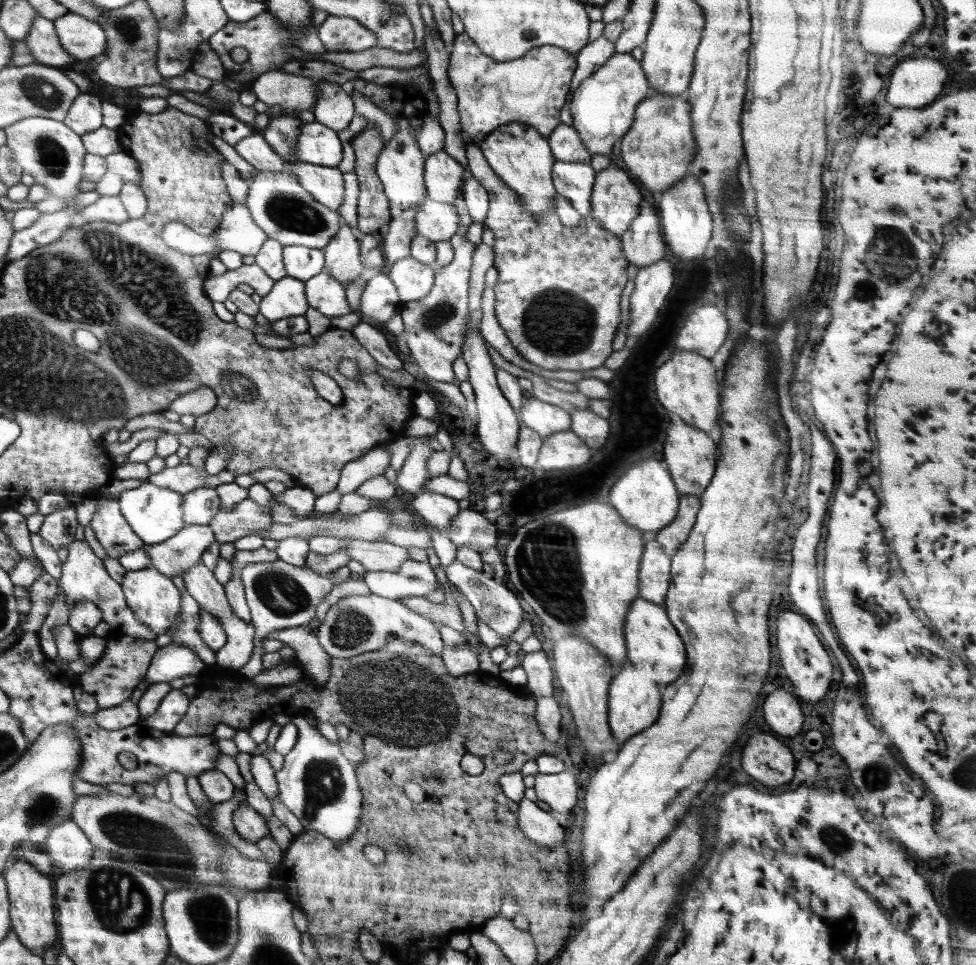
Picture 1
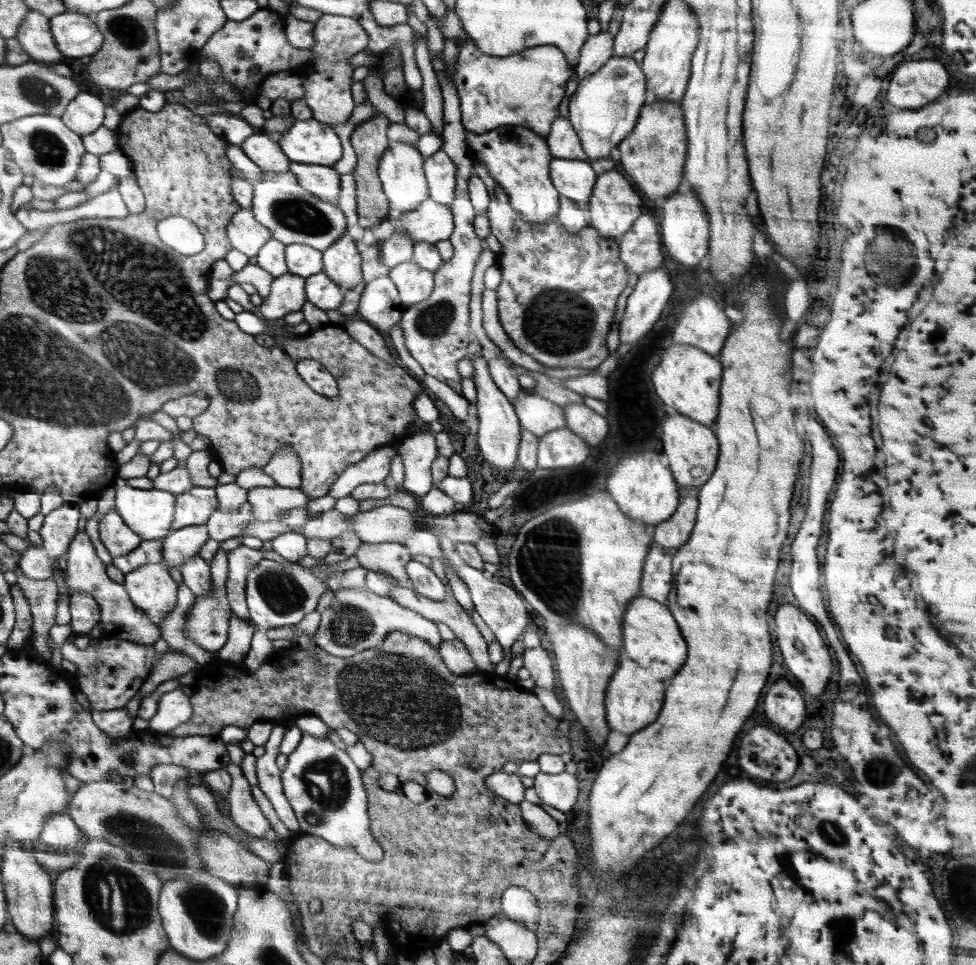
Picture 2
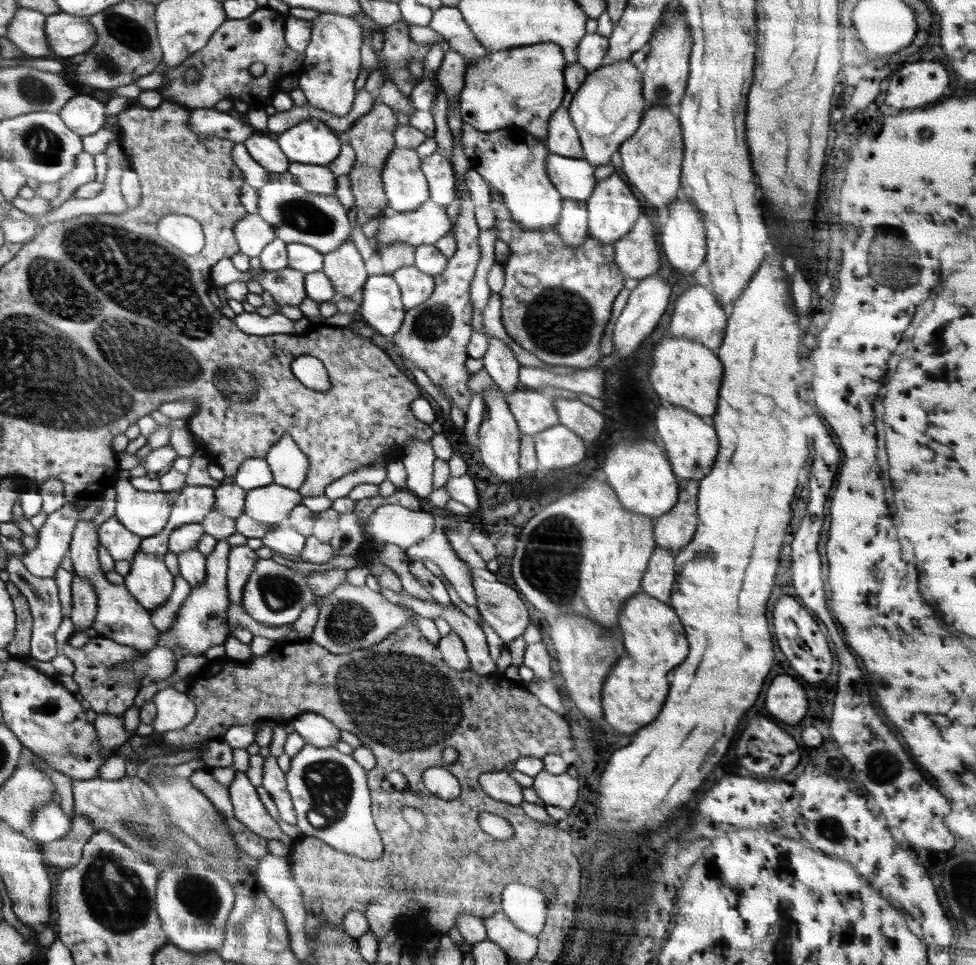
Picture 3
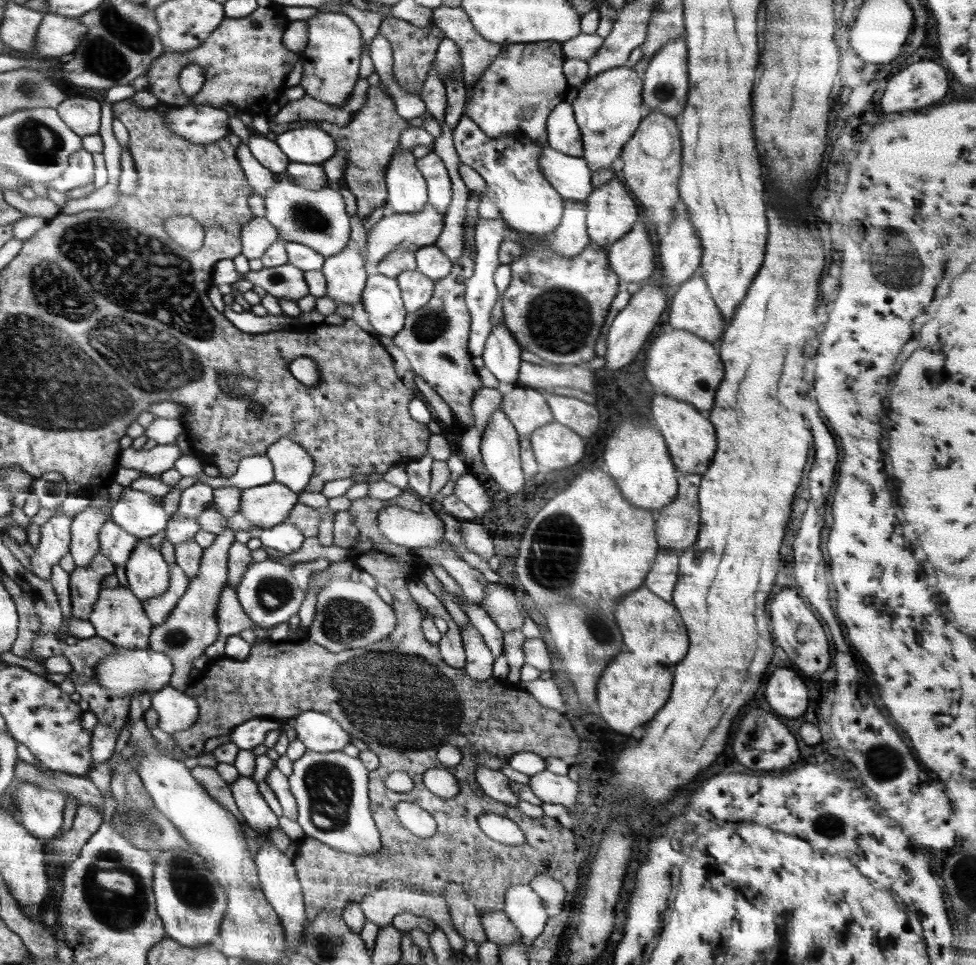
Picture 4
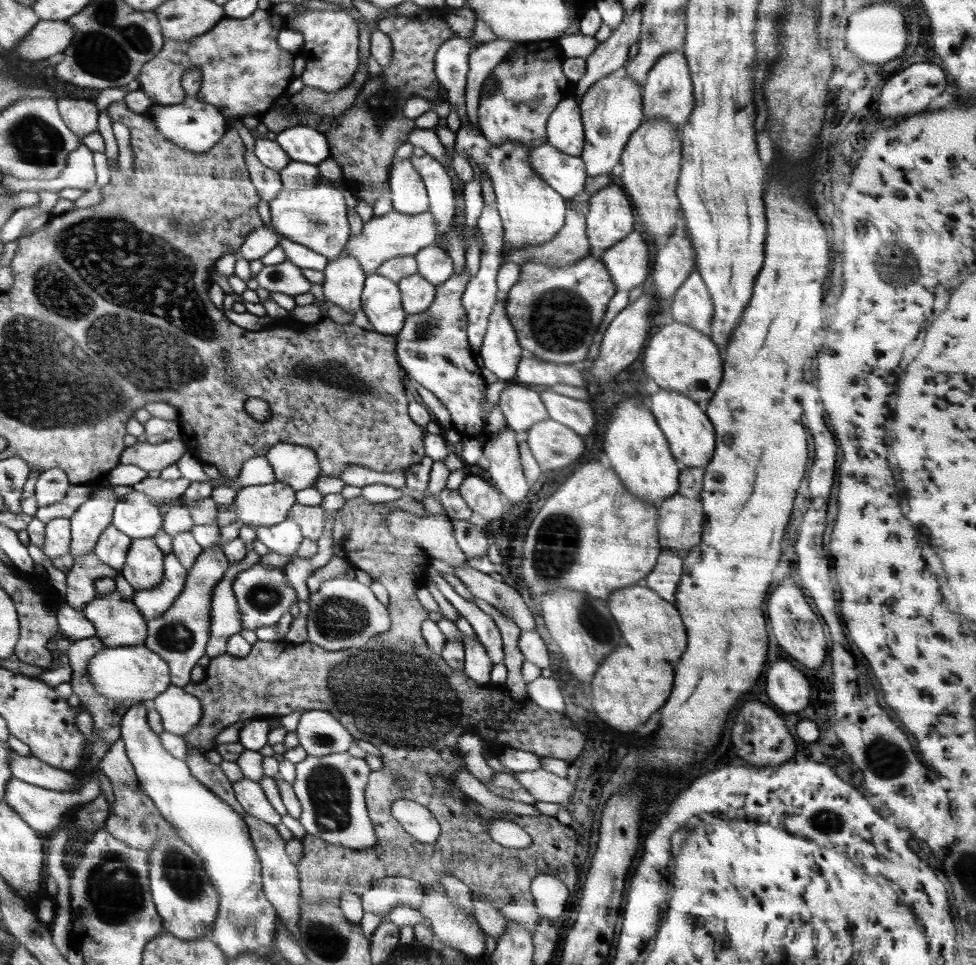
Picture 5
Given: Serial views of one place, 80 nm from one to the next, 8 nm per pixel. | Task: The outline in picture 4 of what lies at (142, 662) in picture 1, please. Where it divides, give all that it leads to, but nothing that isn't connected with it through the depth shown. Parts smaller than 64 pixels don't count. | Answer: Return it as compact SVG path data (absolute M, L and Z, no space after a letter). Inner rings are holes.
M96 635L92 638L79 639L74 645L64 645L62 655L69 662L68 678L75 684L75 692L80 694L84 708L97 716L98 723L110 725L119 733L129 718L132 698L114 695L108 689L105 689L96 678L97 665L108 655L116 652L117 649L117 646L114 646L110 641Z

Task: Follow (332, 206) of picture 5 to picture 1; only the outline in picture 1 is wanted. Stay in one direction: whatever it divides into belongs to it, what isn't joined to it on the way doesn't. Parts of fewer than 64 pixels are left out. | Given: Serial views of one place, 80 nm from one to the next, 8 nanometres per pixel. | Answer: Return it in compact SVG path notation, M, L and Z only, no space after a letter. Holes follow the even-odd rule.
M289 169L280 172L261 171L249 182L246 206L254 222L268 238L276 239L282 246L299 244L308 248L323 249L346 223L338 211L318 203L302 186Z

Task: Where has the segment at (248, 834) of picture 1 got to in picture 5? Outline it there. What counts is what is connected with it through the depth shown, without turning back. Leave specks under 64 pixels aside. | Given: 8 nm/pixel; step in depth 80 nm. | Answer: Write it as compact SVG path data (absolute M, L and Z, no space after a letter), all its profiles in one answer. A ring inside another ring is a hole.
M246 777L241 778L233 782L233 791L245 815L274 825L283 821L282 816L268 802L259 782Z

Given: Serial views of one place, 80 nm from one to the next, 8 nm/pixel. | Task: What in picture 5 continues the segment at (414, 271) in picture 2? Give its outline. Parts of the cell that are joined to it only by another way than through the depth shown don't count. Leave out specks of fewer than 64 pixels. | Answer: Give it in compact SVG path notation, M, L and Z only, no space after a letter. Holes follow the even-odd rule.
M420 273L402 277L397 283L401 292L401 303L407 314L418 314L432 304L435 286Z

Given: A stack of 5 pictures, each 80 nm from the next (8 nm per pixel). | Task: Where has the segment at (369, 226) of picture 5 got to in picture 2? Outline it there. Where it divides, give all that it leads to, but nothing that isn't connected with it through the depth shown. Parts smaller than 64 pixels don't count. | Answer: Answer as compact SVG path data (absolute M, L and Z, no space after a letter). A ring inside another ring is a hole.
M428 198L414 210L405 212L400 218L389 219L396 229L404 229L411 234L414 242L426 241L436 244L446 240L455 227L449 205L443 205Z

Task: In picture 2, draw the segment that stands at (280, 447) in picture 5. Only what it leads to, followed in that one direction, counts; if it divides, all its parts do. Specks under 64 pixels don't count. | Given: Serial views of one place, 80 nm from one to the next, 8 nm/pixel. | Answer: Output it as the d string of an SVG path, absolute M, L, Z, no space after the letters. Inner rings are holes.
M283 446L261 469L276 481L277 486L288 488L301 486L301 464L292 446Z

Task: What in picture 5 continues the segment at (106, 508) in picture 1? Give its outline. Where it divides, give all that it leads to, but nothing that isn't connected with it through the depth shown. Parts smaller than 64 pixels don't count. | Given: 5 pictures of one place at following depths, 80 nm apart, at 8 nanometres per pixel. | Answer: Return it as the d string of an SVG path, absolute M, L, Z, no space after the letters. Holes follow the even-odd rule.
M112 524L106 528L98 540L93 554L98 556L98 560L102 560L103 564L108 564L110 568L122 570L125 567L126 556L129 555L130 544L133 543L133 540Z

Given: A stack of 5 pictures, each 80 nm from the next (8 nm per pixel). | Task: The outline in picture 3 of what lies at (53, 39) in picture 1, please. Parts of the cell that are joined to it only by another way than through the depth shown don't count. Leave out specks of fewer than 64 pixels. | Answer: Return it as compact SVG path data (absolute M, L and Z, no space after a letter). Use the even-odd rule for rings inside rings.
M19 7L6 37L28 58L53 60L45 32L46 22L47 16L44 13L36 9Z

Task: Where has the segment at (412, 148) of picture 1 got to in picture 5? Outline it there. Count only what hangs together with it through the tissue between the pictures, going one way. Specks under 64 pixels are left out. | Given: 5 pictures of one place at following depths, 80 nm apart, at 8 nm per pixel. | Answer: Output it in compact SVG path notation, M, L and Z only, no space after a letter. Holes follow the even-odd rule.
M410 159L393 161L388 180L394 211L417 215L429 210L424 181Z

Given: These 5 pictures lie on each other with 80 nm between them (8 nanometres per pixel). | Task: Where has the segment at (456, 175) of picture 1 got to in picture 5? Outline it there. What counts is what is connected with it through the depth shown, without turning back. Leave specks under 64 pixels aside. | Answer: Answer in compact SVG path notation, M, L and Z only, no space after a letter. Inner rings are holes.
M433 156L410 158L413 167L419 172L429 198L429 211L437 224L437 239L434 244L441 248L445 232L451 229L455 215L454 186L447 168Z

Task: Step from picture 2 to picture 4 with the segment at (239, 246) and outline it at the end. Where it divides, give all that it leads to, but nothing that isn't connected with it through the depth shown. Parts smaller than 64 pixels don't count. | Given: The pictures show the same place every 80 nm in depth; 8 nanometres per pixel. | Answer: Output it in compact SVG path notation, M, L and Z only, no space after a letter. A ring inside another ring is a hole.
M254 217L249 220L242 227L240 236L241 253L249 260L261 258L271 244L279 239L278 230L265 217Z

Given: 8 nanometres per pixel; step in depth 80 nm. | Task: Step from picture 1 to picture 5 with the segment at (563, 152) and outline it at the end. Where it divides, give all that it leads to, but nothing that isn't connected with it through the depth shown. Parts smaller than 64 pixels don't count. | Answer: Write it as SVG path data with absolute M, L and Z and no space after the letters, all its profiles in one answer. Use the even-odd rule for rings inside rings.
M568 94L557 104L554 112L548 118L546 132L547 142L554 148L570 156L581 154L585 136L576 98Z

